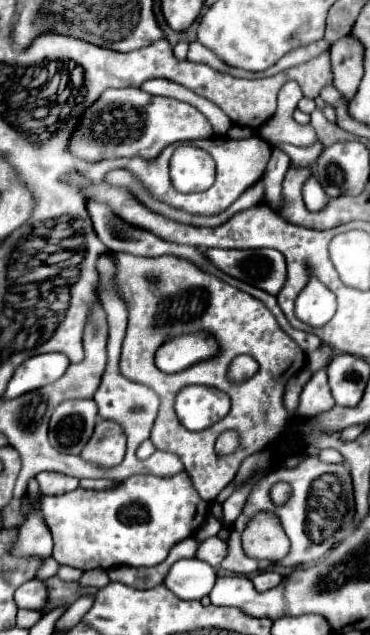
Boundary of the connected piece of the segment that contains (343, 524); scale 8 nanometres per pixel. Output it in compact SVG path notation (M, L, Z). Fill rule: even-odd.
M316 456L304 458L296 468L292 470L274 470L272 474L264 476L250 492L248 502L240 514L240 518L234 520L230 528L230 540L228 540L228 554L222 560L222 568L232 574L250 574L250 572L262 572L270 568L270 562L266 560L252 560L242 554L240 536L248 522L258 512L272 512L278 516L286 536L290 538L290 554L280 562L280 566L298 566L316 562L322 558L332 546L340 544L346 536L354 530L354 490L352 490L352 478L346 464L326 464L320 462ZM274 482L288 482L292 486L292 496L284 506L274 506L268 492Z

